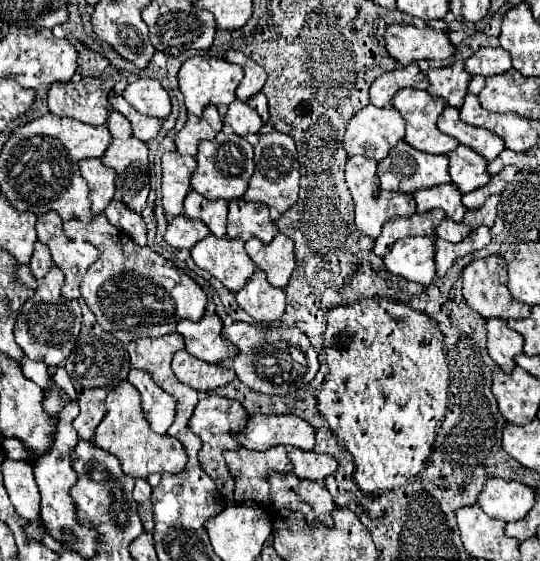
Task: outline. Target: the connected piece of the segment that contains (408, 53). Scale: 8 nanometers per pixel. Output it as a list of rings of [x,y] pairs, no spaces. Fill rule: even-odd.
[[[390,25],[384,33],[384,45],[388,55],[400,65],[410,65],[420,59],[448,59],[454,55],[454,45],[448,41],[442,29],[418,29],[414,25]]]

